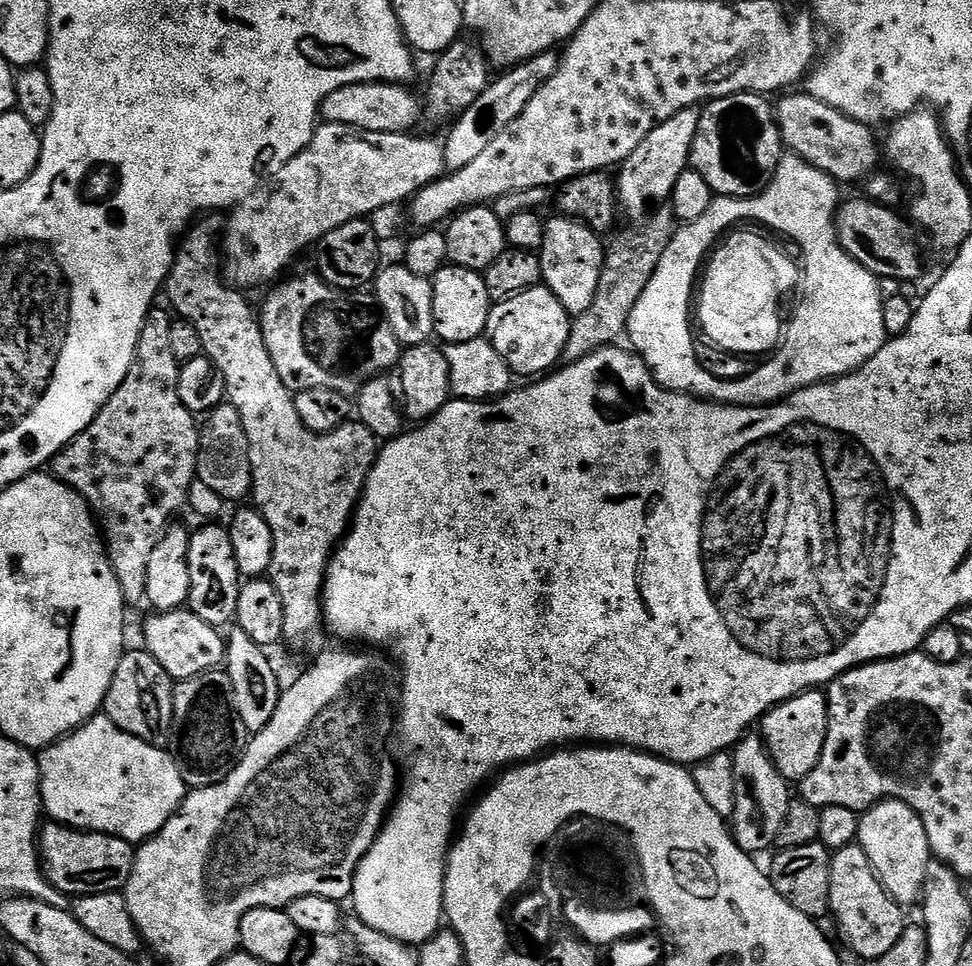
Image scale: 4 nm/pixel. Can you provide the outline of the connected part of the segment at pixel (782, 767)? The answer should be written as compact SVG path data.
M809 690L799 692L771 708L758 724L759 735L764 737L764 745L768 748L770 758L776 769L789 782L799 782L818 766L818 758L822 758L822 746L826 740L828 729L828 697L823 691Z

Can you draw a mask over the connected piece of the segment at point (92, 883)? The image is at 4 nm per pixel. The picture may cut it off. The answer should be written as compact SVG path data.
M55 822L43 825L38 849L44 878L57 891L71 898L123 890L134 870L136 857L133 841L108 836L105 832L81 832L79 828L67 828Z

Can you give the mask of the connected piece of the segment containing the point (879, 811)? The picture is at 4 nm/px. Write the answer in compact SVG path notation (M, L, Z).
M883 800L861 815L857 843L869 858L883 888L897 904L904 908L915 905L932 859L921 816L901 800Z

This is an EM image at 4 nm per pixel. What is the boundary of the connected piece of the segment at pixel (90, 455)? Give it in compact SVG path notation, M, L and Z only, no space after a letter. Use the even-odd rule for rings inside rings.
M153 307L144 320L136 353L122 386L114 390L94 422L90 422L82 434L74 437L50 461L51 475L73 488L88 503L88 509L96 517L108 561L118 578L118 586L122 586L124 602L128 606L145 603L146 570L150 558L173 523L172 515L187 505L188 491L197 479L201 425L194 413L186 410L182 398L178 398L181 361L174 358L174 341L170 339L174 316L167 307L164 308Z

